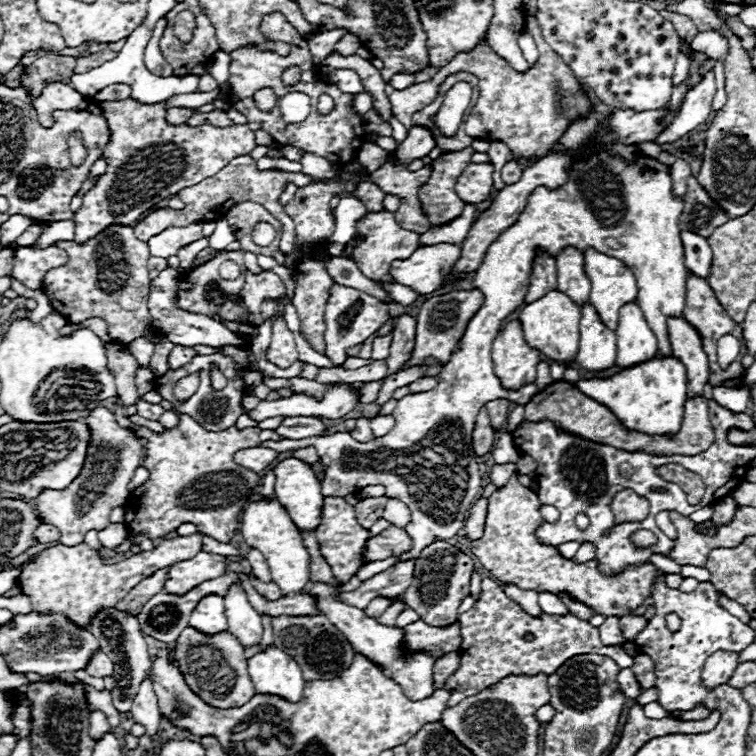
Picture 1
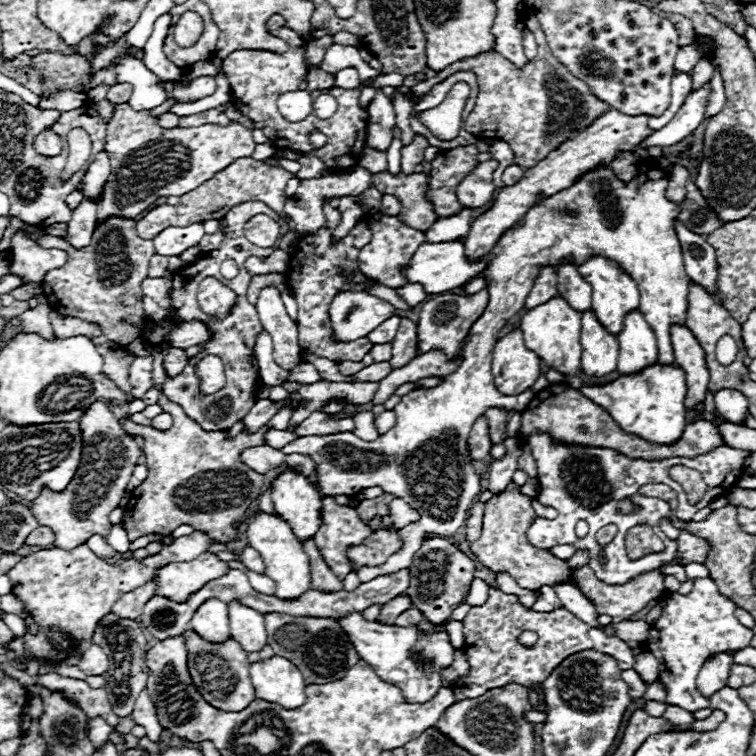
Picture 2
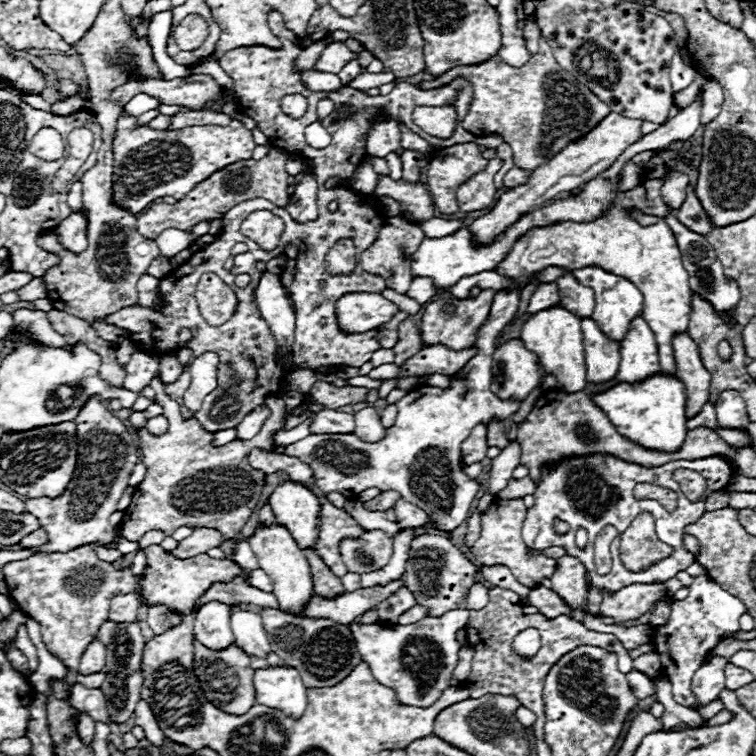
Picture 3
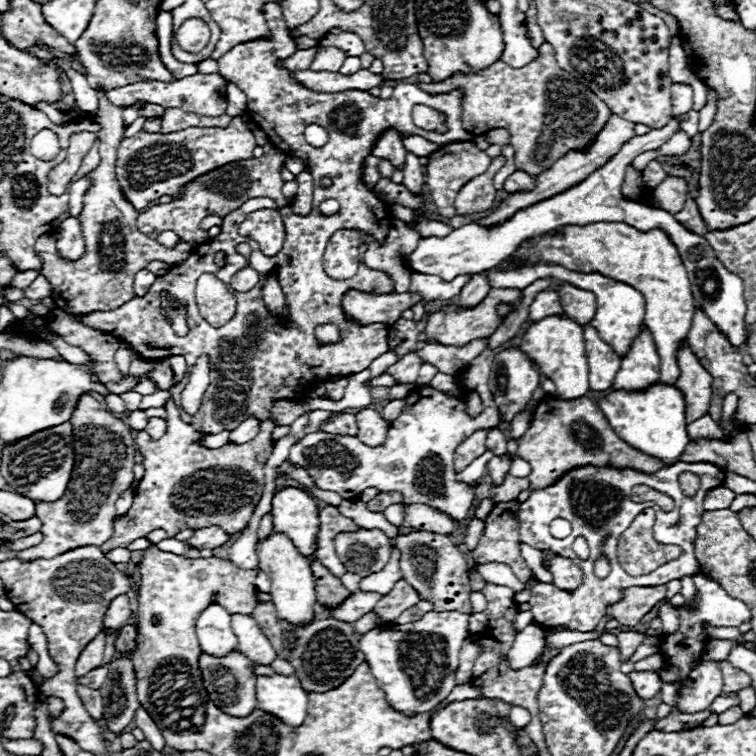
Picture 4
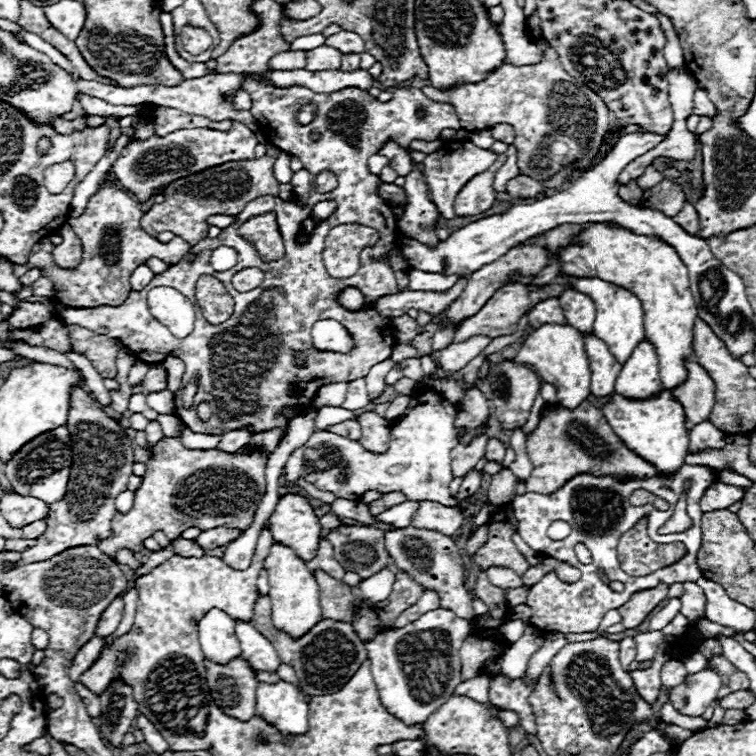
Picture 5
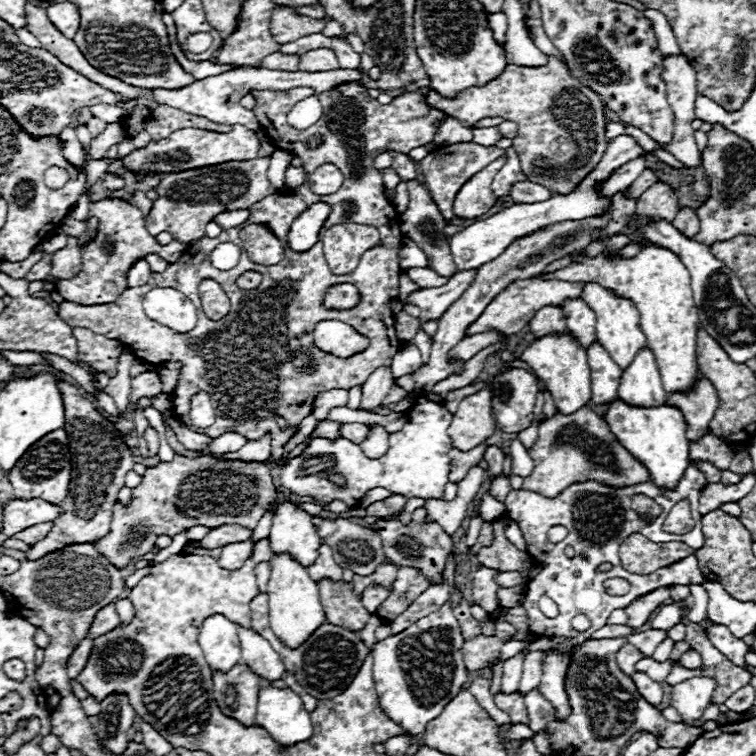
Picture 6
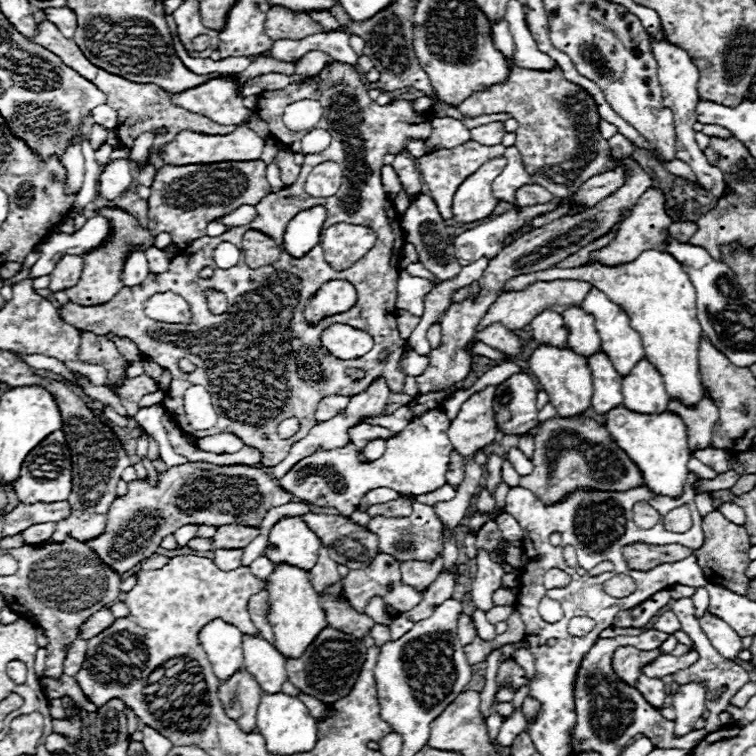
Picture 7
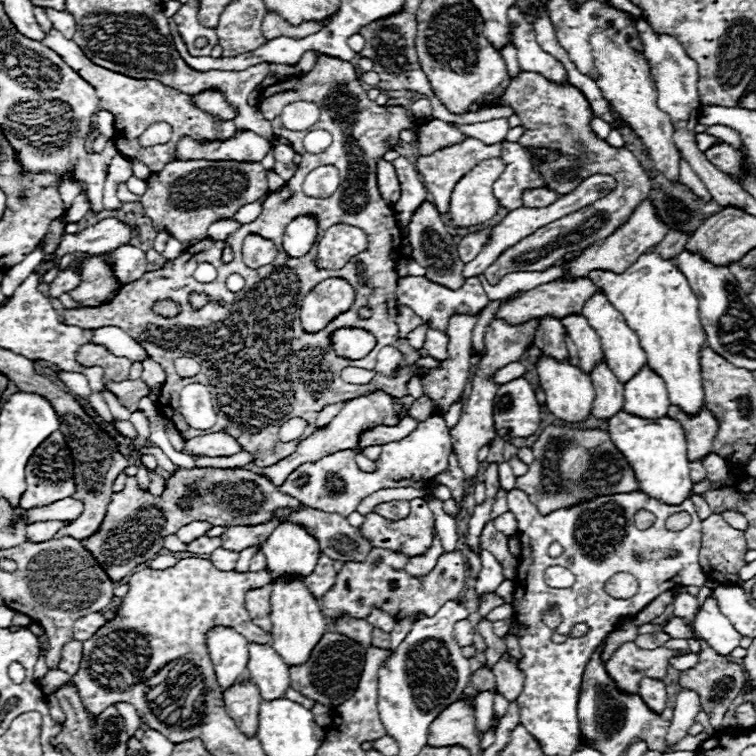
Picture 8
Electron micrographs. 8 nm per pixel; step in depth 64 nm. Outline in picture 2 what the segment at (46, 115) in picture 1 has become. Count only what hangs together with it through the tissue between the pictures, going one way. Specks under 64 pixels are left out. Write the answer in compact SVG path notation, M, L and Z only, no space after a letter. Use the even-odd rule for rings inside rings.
M60 90L52 98L46 98L40 102L40 110L58 110L58 112L70 112L80 108L86 102L86 94L80 92L70 92L70 90Z

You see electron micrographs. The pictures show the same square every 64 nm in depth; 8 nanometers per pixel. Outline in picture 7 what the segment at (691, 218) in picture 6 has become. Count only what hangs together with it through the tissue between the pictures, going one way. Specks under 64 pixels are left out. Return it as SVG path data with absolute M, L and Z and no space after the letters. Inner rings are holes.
M674 222L670 226L670 236L676 238L678 242L688 242L696 230L698 230L698 226L694 222Z

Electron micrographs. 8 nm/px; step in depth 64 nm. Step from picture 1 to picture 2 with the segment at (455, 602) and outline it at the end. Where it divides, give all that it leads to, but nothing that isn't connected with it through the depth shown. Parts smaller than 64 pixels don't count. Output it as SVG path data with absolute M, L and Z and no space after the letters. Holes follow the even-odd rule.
M434 536L422 542L420 550L414 554L414 560L410 564L410 586L406 594L414 600L414 606L424 614L428 622L440 624L442 620L448 620L450 612L464 604L470 582L474 580L474 562L462 554L454 544L450 544L442 536Z

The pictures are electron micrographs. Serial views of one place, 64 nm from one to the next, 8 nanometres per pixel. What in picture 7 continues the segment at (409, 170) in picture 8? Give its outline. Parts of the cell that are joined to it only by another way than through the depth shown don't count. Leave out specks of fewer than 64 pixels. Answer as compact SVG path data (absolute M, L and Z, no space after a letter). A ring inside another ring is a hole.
M396 154L396 160L392 162L392 166L394 166L394 170L402 182L402 188L408 194L408 200L412 202L418 194L422 194L422 176L420 176L416 164L408 156Z

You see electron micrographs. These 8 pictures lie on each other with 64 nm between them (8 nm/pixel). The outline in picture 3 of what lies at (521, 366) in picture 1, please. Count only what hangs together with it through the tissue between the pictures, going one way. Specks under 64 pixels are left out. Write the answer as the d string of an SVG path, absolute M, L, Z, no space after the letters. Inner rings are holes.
M508 340L496 348L490 388L500 400L524 400L540 380L538 358L524 348L522 340Z

